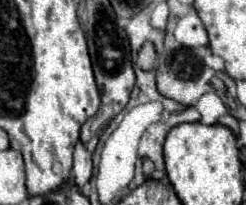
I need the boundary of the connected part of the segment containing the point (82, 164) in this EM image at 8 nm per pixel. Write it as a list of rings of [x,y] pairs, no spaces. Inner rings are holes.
[[[78,141],[74,149],[74,167],[72,167],[72,177],[78,187],[84,187],[86,181],[92,177],[92,153],[86,149],[82,141]]]

